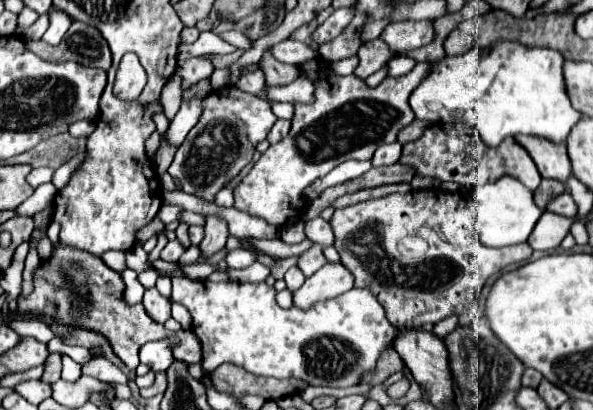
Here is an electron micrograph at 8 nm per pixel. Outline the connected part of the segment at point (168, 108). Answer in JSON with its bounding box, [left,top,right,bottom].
[163,73,181,121]

